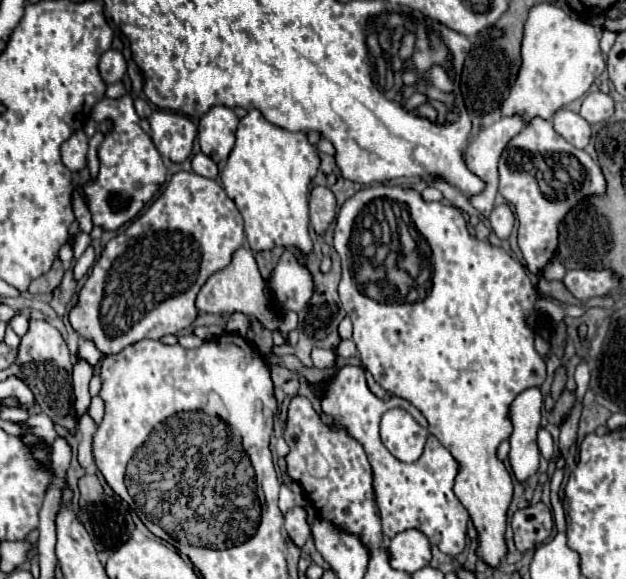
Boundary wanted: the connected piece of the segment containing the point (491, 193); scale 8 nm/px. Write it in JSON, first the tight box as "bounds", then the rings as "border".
{"bounds":[464,116,524,218],"border":[[[520,116],[500,118],[500,120],[496,120],[494,124],[486,126],[476,138],[472,138],[472,140],[468,142],[466,152],[464,152],[464,162],[466,162],[468,170],[470,170],[472,174],[476,174],[478,178],[482,178],[482,182],[486,184],[486,188],[484,188],[480,194],[468,196],[468,200],[470,200],[470,204],[472,204],[476,210],[480,210],[480,214],[484,214],[486,218],[488,218],[490,212],[492,212],[494,198],[496,198],[496,192],[498,192],[498,158],[500,158],[500,154],[502,154],[506,142],[510,142],[510,140],[522,130],[522,124],[524,124],[524,122],[520,120]]]}

